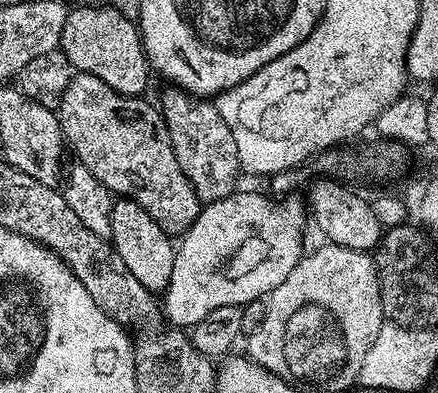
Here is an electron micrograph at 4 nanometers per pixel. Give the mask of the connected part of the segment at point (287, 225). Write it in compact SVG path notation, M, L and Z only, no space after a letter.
M232 192L216 202L205 204L194 221L194 225L181 236L176 247L174 268L171 274L170 285L163 292L164 317L169 324L176 319L176 311L180 311L180 295L188 295L188 247L200 239L200 251L216 251L212 259L216 263L228 263L228 275L220 275L220 283L228 283L228 295L252 295L253 299L265 298L274 288L290 275L294 266L303 258L304 227L308 223L308 213L305 202L300 198L288 199L274 203L270 198L256 192Z

